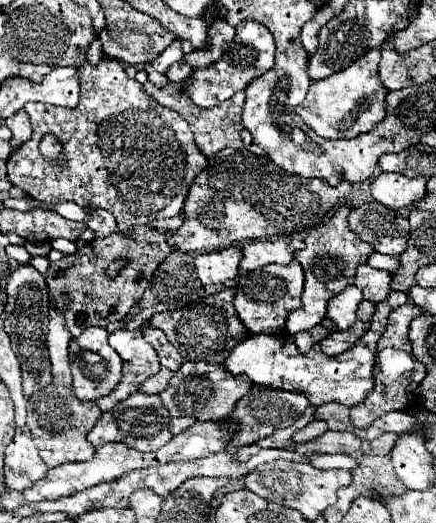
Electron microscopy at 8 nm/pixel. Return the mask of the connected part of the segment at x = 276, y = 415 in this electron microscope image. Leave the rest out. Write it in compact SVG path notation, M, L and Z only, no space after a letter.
M254 387L242 401L238 401L238 407L228 419L234 419L240 423L238 433L228 441L228 447L242 447L242 445L252 445L268 435L272 435L278 429L290 427L310 405L304 393L294 393L294 391L284 391L284 389L266 389L266 387Z

